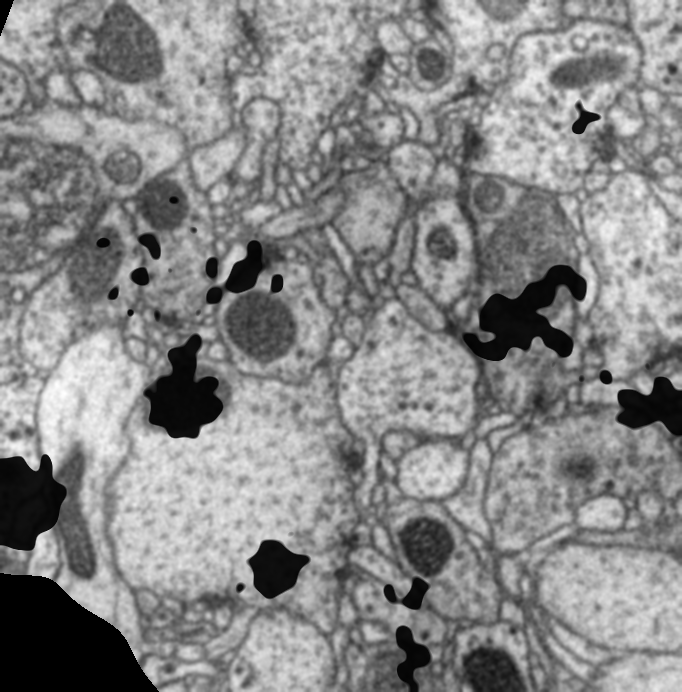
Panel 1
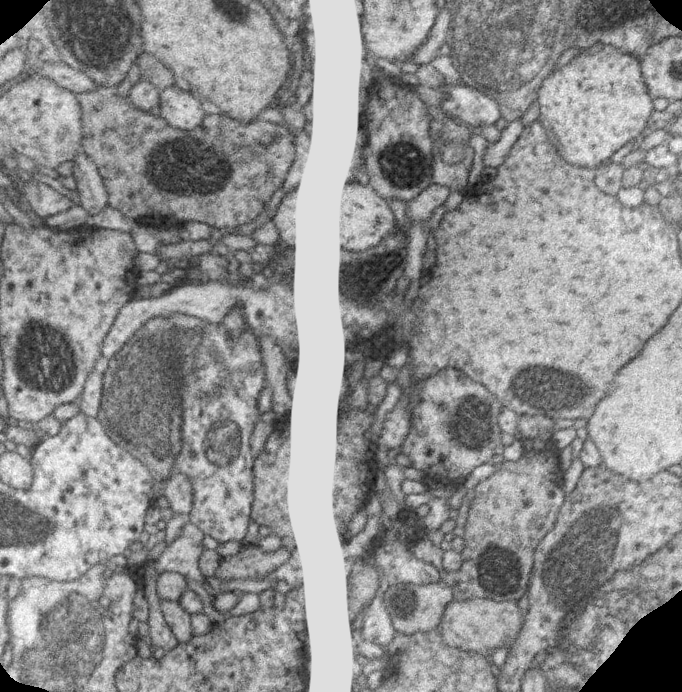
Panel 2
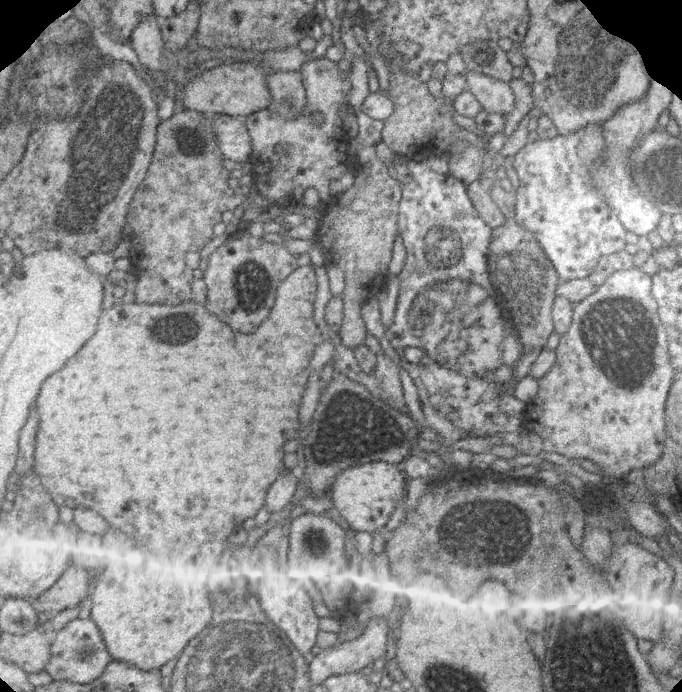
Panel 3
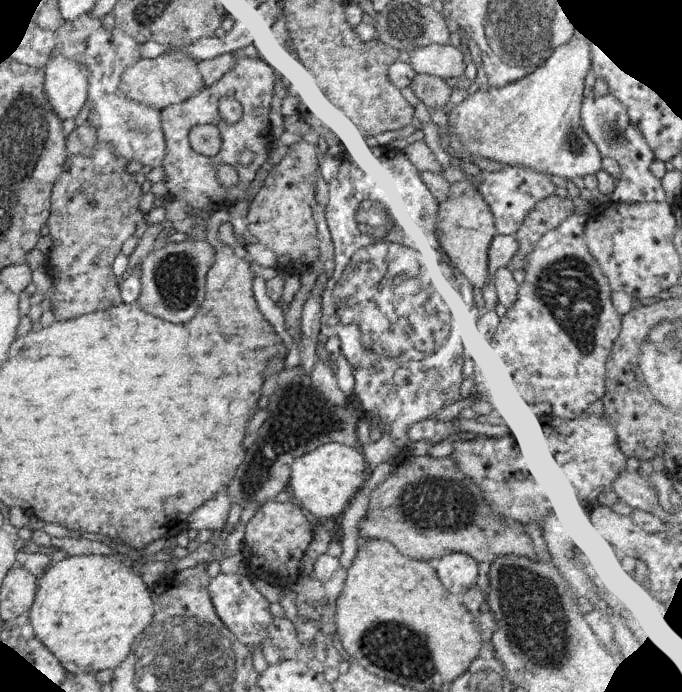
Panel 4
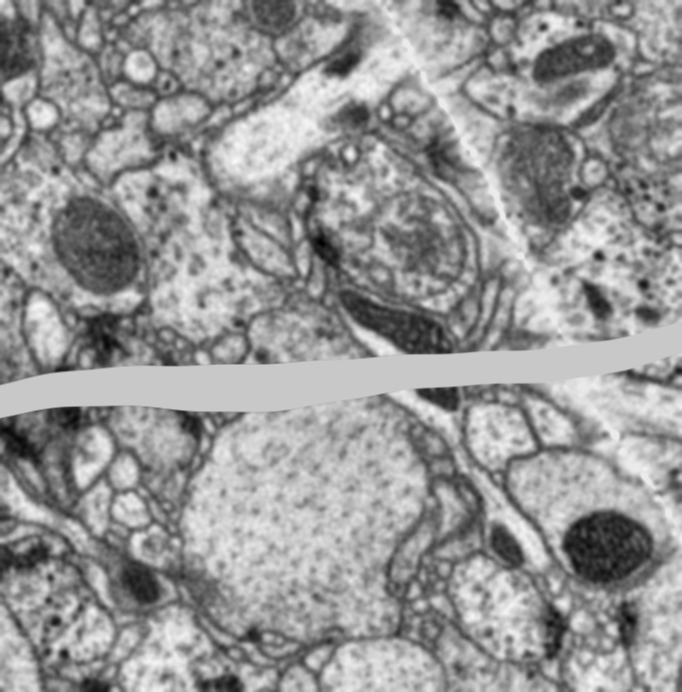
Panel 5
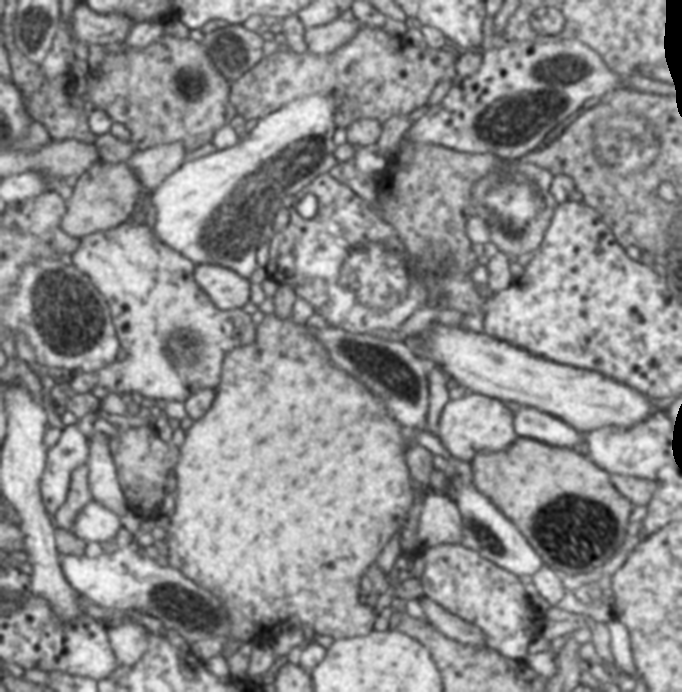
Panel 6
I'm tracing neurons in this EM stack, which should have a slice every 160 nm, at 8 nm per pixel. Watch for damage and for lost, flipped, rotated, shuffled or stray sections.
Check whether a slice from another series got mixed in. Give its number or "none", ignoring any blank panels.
none

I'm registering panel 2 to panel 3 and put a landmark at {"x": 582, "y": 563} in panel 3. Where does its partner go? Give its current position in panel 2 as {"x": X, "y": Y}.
{"x": 83, "y": 132}

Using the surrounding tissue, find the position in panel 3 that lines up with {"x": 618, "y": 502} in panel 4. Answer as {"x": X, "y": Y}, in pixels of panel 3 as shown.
{"x": 648, "y": 556}

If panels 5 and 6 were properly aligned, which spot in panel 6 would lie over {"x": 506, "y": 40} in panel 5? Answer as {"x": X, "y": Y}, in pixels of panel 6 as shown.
{"x": 463, "y": 71}

